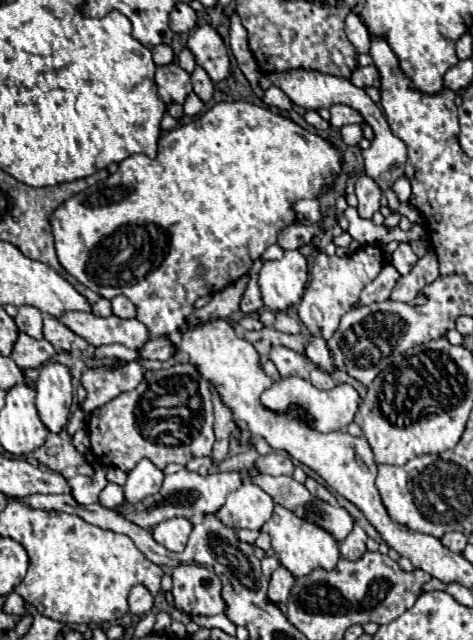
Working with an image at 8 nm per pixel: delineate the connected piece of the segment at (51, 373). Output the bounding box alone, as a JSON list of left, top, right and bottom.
[35,363,71,433]

